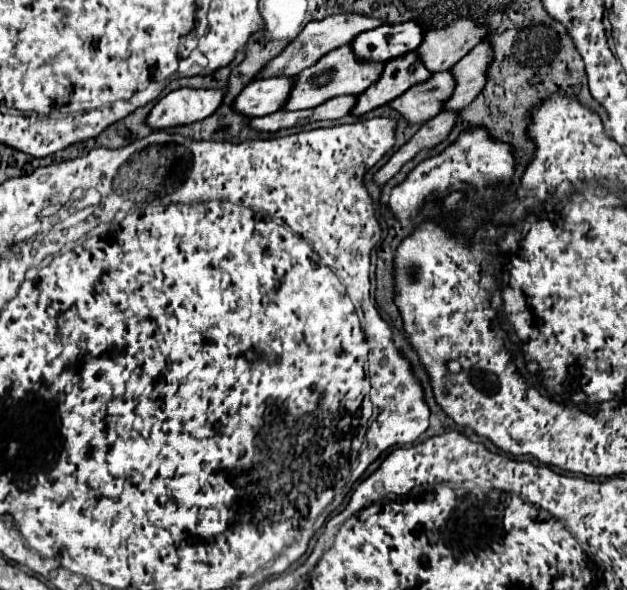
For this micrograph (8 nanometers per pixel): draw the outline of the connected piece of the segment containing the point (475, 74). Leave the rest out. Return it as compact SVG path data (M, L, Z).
M481 42L449 70L455 80L455 88L453 94L443 102L443 110L459 112L481 92L485 86L485 70L489 58L489 44Z

